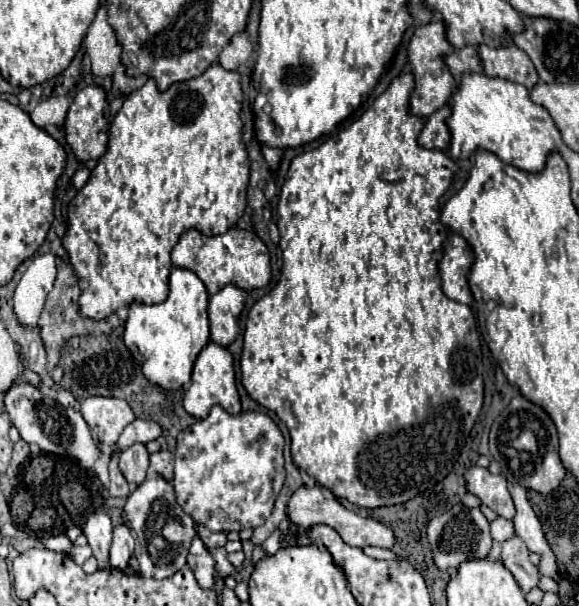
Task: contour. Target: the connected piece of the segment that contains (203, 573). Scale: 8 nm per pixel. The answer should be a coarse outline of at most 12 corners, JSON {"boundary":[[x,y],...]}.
{"boundary":[[192,541],[194,575],[202,589],[214,587],[214,565],[210,551],[200,541]]}

